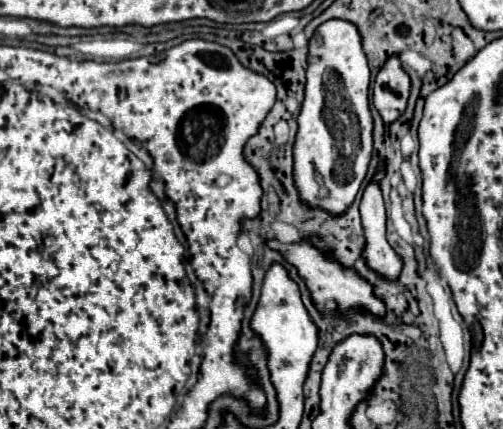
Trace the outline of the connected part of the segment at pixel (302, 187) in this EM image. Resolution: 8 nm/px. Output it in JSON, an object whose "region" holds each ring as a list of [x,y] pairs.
{"region":[[[329,20],[321,24],[309,42],[309,68],[305,100],[297,118],[297,136],[293,144],[293,180],[299,198],[309,208],[321,208],[331,216],[341,216],[353,204],[373,154],[373,118],[369,110],[369,66],[363,54],[361,36],[347,20]]]}

